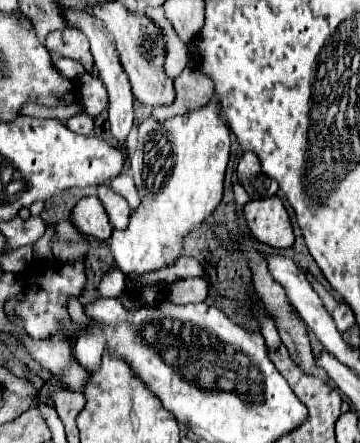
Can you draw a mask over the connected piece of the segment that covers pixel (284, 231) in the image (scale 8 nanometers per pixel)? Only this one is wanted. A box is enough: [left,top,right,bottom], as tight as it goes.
[242,196,294,248]

